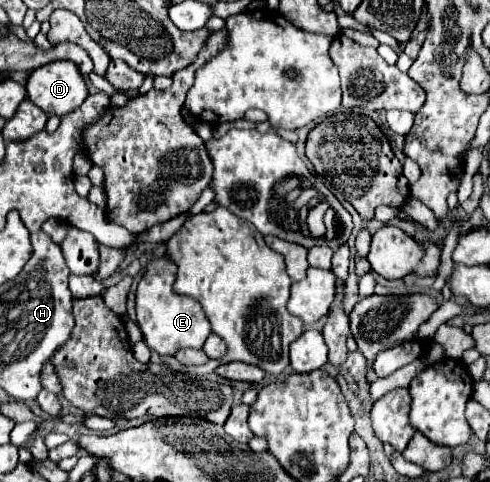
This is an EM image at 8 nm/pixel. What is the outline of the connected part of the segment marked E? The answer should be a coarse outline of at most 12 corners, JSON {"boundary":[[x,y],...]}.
{"boundary":[[148,262],[138,328],[154,352],[202,348],[202,306],[172,292],[174,264]]}

